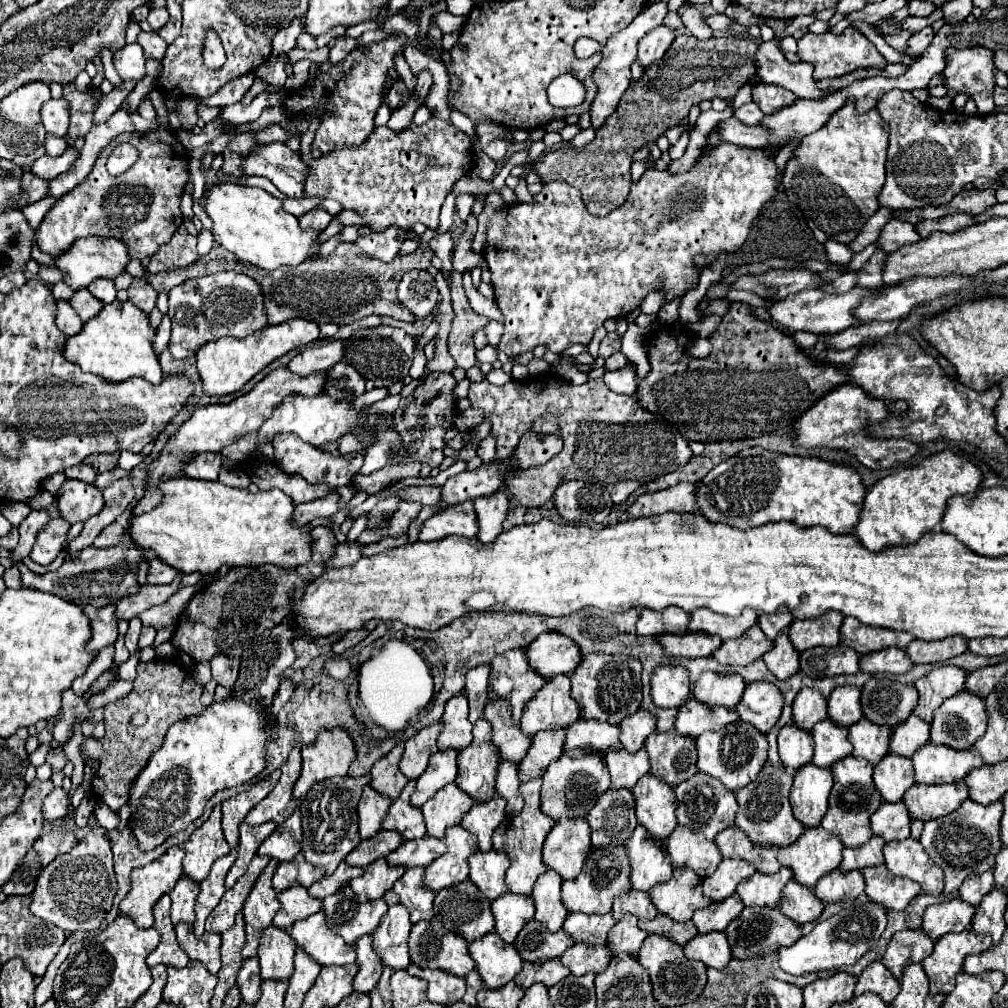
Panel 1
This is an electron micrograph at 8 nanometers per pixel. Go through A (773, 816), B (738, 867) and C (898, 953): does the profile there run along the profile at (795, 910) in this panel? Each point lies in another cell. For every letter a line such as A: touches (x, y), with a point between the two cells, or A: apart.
A: apart
B: apart
C: apart

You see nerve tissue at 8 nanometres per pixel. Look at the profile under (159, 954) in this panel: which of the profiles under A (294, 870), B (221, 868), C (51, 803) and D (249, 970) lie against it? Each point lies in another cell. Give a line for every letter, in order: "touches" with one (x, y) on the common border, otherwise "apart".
A: apart
B: apart
C: apart
D: apart

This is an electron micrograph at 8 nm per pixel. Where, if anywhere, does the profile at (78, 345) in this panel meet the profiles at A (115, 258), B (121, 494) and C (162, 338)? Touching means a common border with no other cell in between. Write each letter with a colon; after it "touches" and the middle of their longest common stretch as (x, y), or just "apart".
A: apart
B: apart
C: touches (153, 343)

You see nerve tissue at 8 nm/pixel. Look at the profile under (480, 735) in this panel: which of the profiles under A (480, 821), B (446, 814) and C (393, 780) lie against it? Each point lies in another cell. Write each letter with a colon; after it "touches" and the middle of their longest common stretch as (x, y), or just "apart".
A: touches (485, 801)
B: touches (464, 792)
C: apart

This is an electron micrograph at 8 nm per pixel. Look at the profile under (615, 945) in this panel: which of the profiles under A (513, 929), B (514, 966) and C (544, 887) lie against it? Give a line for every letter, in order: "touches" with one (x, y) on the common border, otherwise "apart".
A: apart
B: apart
C: apart

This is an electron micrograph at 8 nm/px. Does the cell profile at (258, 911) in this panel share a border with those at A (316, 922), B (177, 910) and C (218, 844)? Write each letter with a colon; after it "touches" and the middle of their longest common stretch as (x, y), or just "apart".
A: apart
B: apart
C: apart

